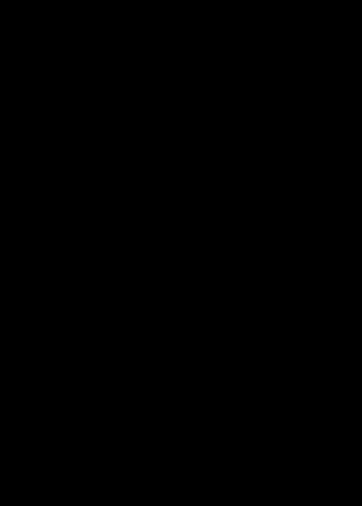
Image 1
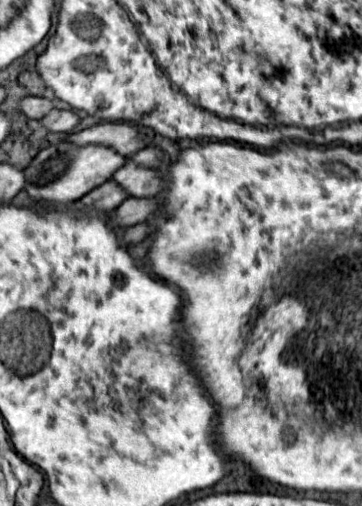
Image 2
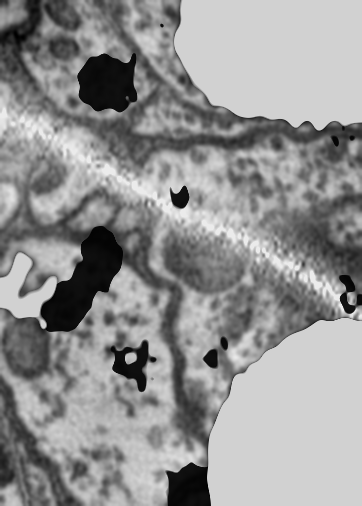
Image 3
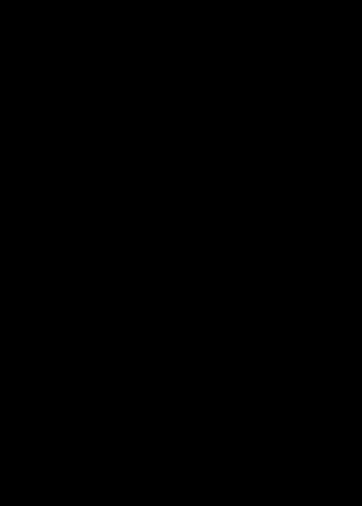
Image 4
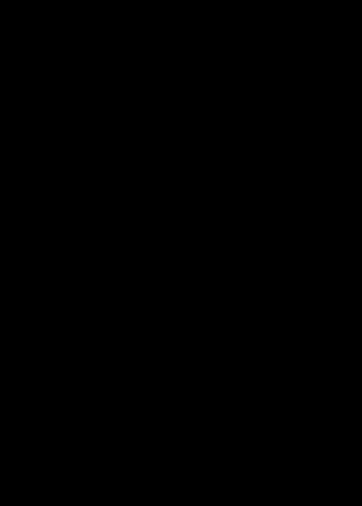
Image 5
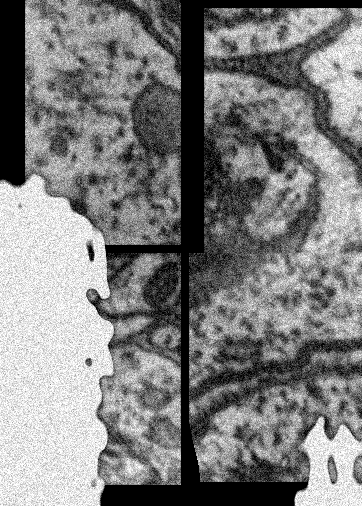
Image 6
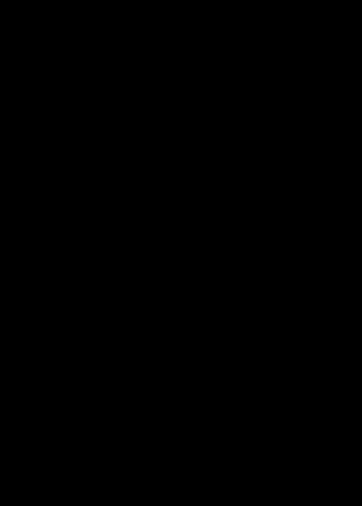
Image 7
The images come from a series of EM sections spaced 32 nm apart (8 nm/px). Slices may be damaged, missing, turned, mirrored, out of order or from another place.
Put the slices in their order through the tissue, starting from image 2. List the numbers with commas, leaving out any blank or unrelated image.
2, 6, 3

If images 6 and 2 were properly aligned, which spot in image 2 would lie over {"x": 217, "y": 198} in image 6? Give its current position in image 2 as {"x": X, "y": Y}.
{"x": 317, "y": 351}

